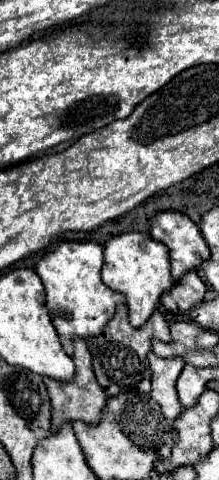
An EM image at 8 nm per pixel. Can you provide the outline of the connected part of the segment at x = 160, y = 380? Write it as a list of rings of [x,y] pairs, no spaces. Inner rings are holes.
[[[150,352],[148,362],[150,362],[150,370],[152,370],[150,396],[160,404],[162,414],[166,418],[174,420],[184,410],[184,406],[176,398],[176,380],[184,368],[184,358],[180,358],[180,356],[160,358],[154,352]]]

